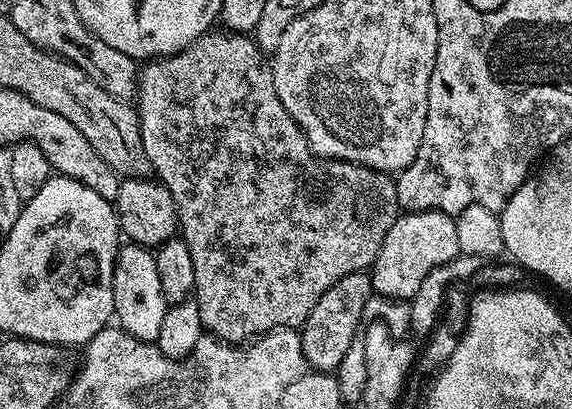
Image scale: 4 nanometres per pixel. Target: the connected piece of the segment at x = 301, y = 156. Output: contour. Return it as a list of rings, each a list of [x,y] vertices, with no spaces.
[[[208,31],[203,33],[193,43],[189,43],[189,47],[185,47],[179,53],[173,53],[170,57],[157,57],[146,62],[147,65],[138,70],[137,73],[137,112],[139,115],[139,126],[141,127],[141,143],[143,144],[143,155],[147,159],[148,166],[155,169],[154,176],[160,183],[167,188],[169,195],[173,195],[173,203],[175,210],[179,216],[178,232],[181,234],[185,244],[189,247],[189,255],[193,255],[193,279],[195,280],[195,292],[193,299],[200,308],[201,323],[204,330],[210,336],[219,338],[220,341],[228,343],[247,343],[257,337],[262,337],[271,329],[299,329],[307,320],[313,311],[313,307],[317,307],[317,299],[321,299],[321,295],[325,295],[325,291],[329,291],[329,287],[333,287],[333,283],[337,283],[341,279],[345,279],[345,275],[353,275],[354,273],[362,273],[370,270],[374,265],[377,255],[381,251],[381,243],[385,243],[385,235],[389,231],[389,227],[393,227],[393,223],[401,215],[399,200],[397,199],[397,187],[395,186],[396,178],[389,173],[382,173],[376,169],[370,169],[364,165],[358,165],[352,161],[337,161],[333,157],[321,157],[314,153],[311,149],[307,137],[301,131],[301,127],[291,118],[289,111],[285,111],[285,103],[281,103],[281,99],[277,95],[277,87],[273,83],[273,75],[268,58],[262,49],[255,42],[254,36],[248,35],[246,32],[230,32]]]

